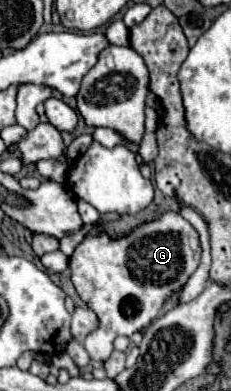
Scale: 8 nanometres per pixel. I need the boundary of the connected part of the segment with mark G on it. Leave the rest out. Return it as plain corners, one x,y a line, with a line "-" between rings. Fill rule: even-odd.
175,211
145,221
119,239
109,237
105,229
87,235
71,253
69,269
77,295
99,317
99,329
89,333
83,341
89,357
103,363
113,353
113,341
121,331
145,329
167,299
187,283
199,259
199,233

